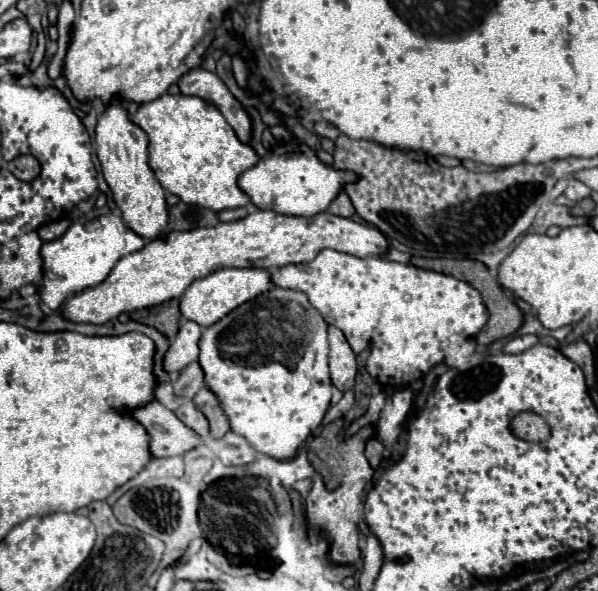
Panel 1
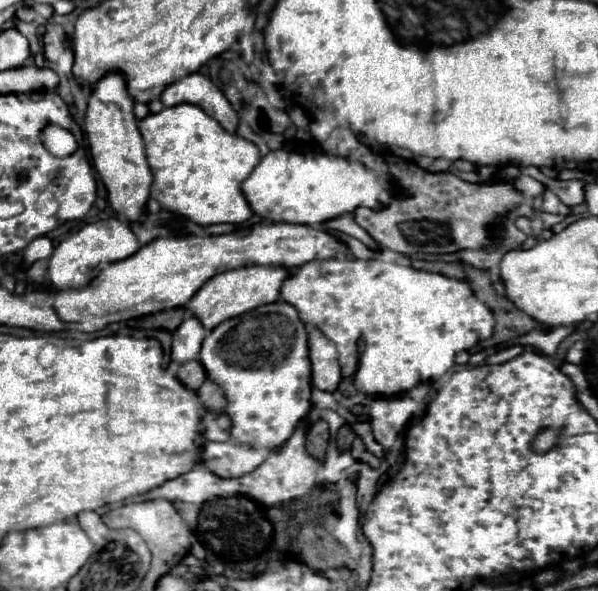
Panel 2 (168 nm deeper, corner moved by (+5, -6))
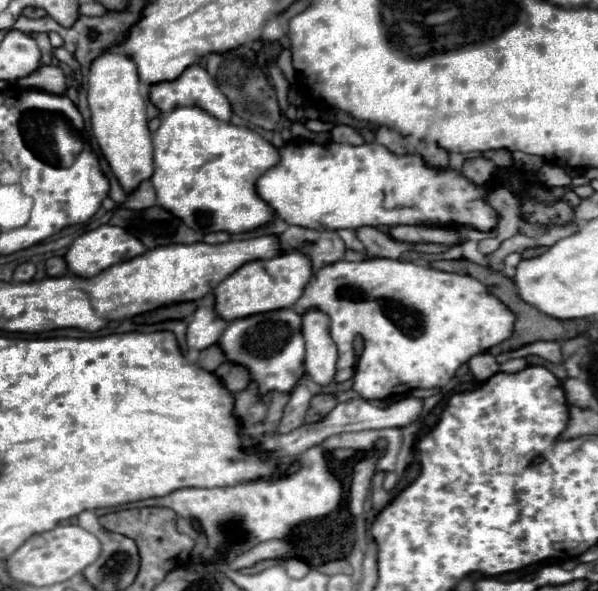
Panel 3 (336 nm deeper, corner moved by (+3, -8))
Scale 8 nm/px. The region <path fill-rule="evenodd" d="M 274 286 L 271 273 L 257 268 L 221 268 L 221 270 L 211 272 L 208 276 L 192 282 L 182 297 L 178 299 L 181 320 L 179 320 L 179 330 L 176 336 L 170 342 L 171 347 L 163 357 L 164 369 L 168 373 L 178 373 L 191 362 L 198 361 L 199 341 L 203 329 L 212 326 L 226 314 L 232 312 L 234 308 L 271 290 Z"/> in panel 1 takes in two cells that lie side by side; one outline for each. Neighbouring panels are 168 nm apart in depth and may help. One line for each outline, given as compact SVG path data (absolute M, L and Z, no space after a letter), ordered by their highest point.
M221 268L199 278L192 282L191 286L184 291L184 294L179 301L181 317L193 320L198 323L203 329L212 326L226 314L232 312L234 308L248 302L263 294L267 290L271 290L275 284L271 280L271 273L267 270L257 268Z
M181 317L179 330L172 339L171 347L163 357L164 369L168 373L178 373L191 362L198 361L200 354L199 341L203 327L188 318Z

